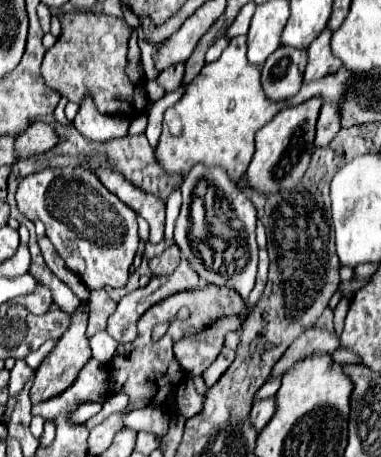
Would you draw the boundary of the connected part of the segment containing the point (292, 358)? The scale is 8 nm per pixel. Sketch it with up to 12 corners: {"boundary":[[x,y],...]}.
{"boundary":[[309,328],[295,340],[269,378],[283,376],[313,352],[339,348],[335,334]]}

